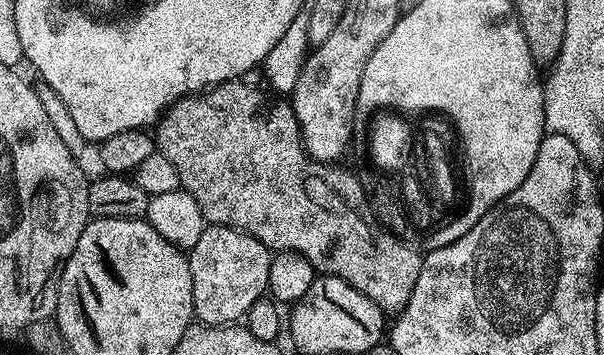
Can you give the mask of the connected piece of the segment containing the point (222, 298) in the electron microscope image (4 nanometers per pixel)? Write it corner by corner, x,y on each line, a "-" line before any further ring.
223,224
207,226
200,234
200,242
188,252
195,317
203,324
241,321
248,306
267,295
271,255
271,249
265,248
255,236
239,232
237,228
226,228

